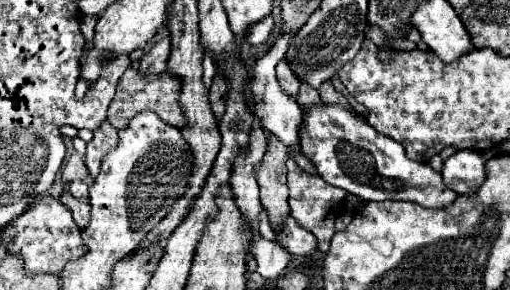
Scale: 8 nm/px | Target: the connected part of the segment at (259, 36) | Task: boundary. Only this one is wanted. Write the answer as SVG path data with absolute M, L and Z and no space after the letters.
M272 17L262 19L262 21L258 21L258 25L252 25L252 27L250 27L248 35L244 35L244 37L246 37L244 41L246 41L248 45L260 45L260 43L268 41L268 37L272 35L272 29L274 29Z

